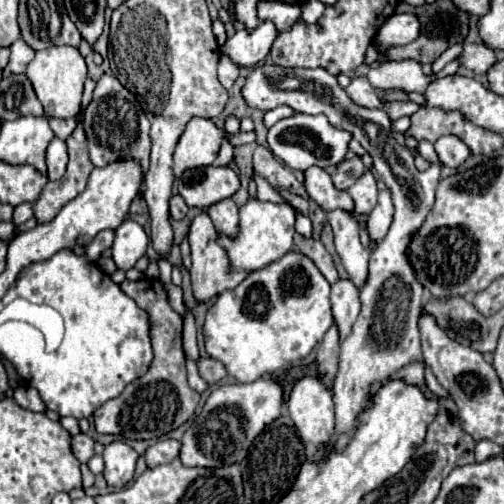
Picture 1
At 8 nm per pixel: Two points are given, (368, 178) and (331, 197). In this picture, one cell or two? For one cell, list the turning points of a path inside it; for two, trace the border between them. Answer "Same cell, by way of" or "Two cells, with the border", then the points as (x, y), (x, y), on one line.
Two cells, with the border (347, 191), (348, 195), (350, 195), (350, 197), (354, 200), (356, 211), (363, 214), (368, 214)

